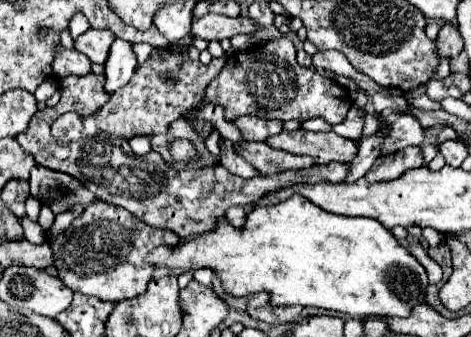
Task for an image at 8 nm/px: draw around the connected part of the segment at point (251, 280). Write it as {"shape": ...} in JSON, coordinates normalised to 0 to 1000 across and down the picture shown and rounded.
{"shape":[[[622,576],[618,588],[580,611],[550,611],[529,623],[516,682],[499,682],[473,647],[456,682],[414,700],[372,736],[338,730],[312,772],[321,772],[329,789],[384,801],[452,795],[465,807],[473,855],[490,878],[524,878],[567,861],[575,866],[580,908],[669,908],[686,920],[732,926],[749,944],[775,944],[783,932],[868,938],[877,908],[902,896],[902,866],[911,849],[902,795],[864,736],[843,718],[843,706],[822,677],[813,677],[813,665],[790,647],[711,641],[686,629],[635,576]]]}

